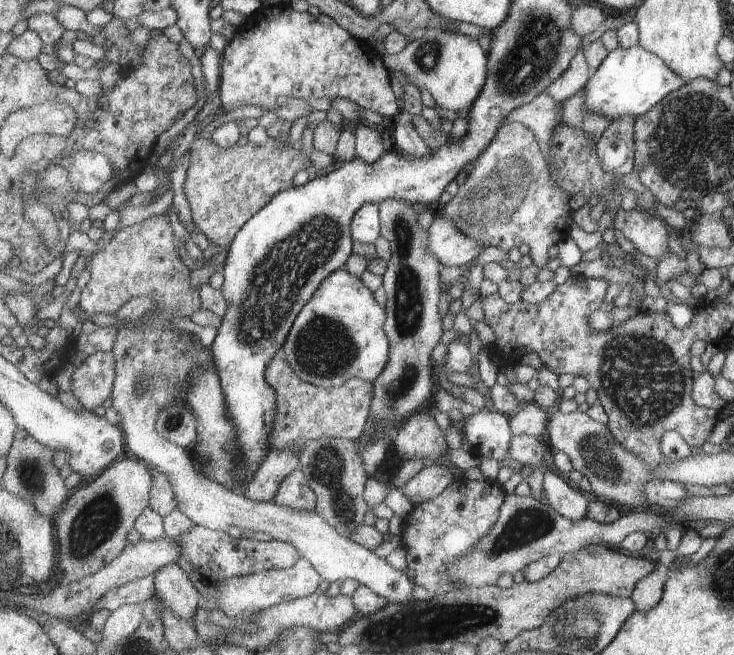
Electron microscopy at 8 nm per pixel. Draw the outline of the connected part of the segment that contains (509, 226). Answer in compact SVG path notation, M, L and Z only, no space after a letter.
M508 122L501 126L493 142L467 171L467 178L460 186L459 194L451 202L441 206L440 213L453 220L453 224L465 236L481 242L485 249L494 246L508 252L514 246L527 244L531 248L534 262L541 269L549 259L547 250L569 237L569 224L566 220L572 216L568 205L570 199L571 196L555 184L550 165L546 156L543 156L536 135L525 124Z

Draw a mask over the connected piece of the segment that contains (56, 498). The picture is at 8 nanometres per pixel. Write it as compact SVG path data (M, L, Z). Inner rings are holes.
M18 428L11 452L7 456L2 484L3 488L11 494L34 504L43 516L57 520L70 500L73 490L65 486L65 480L59 474L59 468L55 466L53 458L55 458L55 450L39 442L25 429Z

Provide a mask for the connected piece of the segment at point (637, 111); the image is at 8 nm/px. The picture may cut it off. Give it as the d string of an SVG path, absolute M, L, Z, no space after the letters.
M640 45L629 49L620 47L611 51L601 67L591 76L584 89L585 104L611 122L621 118L639 118L686 84L679 74L675 74L667 66L667 62Z

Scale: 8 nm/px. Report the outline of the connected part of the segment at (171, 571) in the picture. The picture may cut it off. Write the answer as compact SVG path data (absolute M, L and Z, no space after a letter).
M177 563L160 568L154 577L156 595L162 604L180 617L192 620L201 606L202 596L191 577Z

